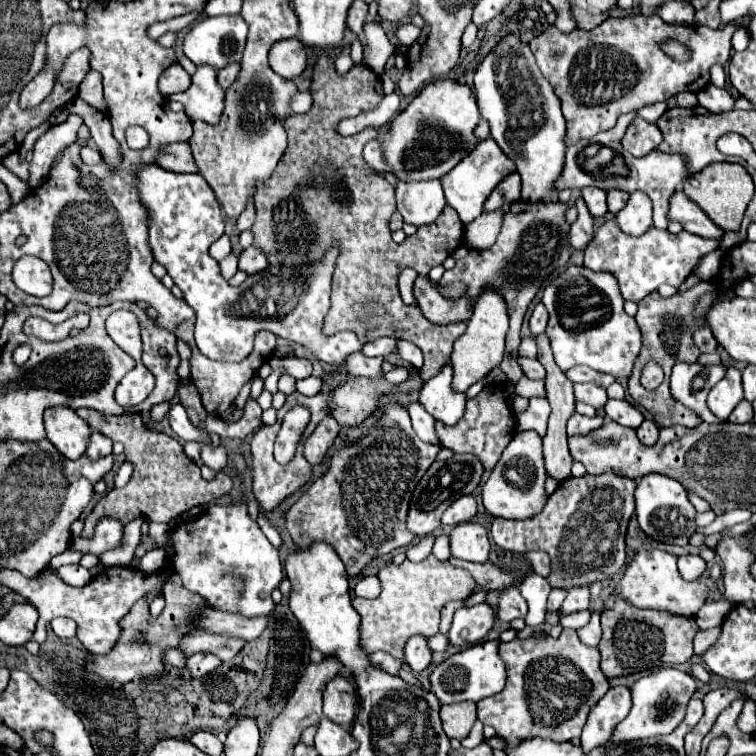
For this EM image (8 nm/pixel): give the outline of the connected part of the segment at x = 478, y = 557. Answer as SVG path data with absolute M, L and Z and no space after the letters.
M464 522L450 532L450 550L454 558L484 564L490 554L490 540L484 526L476 522Z

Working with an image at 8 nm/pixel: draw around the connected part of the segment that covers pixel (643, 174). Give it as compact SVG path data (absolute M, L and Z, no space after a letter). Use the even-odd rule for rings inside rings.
M630 112L618 118L618 124L608 130L608 132L600 132L588 140L580 140L578 144L572 144L566 152L566 164L564 164L564 172L558 178L556 188L586 188L586 186L596 186L602 190L626 190L626 192L636 192L642 190L650 196L652 204L654 204L654 226L658 228L666 228L666 208L670 206L670 196L674 196L674 192L678 190L678 186L684 182L684 178L688 178L688 168L686 168L686 156L680 154L668 154L668 152L660 152L654 150L648 156L636 158L630 156L630 152L626 152L620 144L620 136L618 136L618 128L628 128L628 124L634 120L636 114ZM588 150L590 156L588 156ZM600 152L608 152L608 156L598 158Z

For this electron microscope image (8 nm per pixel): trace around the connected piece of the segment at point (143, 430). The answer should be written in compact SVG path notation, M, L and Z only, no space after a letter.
M78 408L76 412L82 420L90 424L92 430L108 436L112 442L122 442L126 462L134 466L130 482L124 488L112 488L86 516L82 532L84 538L92 536L94 526L102 516L114 516L124 524L138 516L148 516L152 518L152 522L168 524L178 516L186 514L190 508L204 502L214 502L232 490L232 478L226 472L220 472L220 480L206 482L200 476L198 464L192 464L192 460L184 454L184 446L168 434L148 428L138 412L124 412L122 416L106 416L88 408Z

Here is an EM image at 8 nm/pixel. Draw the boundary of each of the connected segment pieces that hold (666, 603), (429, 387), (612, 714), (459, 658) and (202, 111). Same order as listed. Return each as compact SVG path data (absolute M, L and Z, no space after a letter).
M642 550L628 564L614 594L620 594L624 600L628 600L630 604L638 608L656 608L656 610L672 612L672 614L694 616L698 608L704 604L704 600L708 598L708 588L700 580L694 580L694 582L682 580L676 568L674 554L662 552L662 550Z
M446 364L434 378L426 380L418 400L424 404L424 408L440 422L452 426L464 416L466 408L466 394L454 392L452 388L452 366Z
M614 686L606 692L606 696L590 710L584 732L582 732L582 752L592 752L602 746L610 732L626 718L630 712L630 688Z
M498 640L474 644L438 664L430 674L430 690L436 694L440 704L454 704L464 700L480 702L482 698L498 694L498 690L504 688L506 680L506 664L498 656L498 646L500 646Z
M202 64L192 74L192 86L186 92L170 95L168 100L182 102L190 120L216 124L224 108L224 90L216 82L216 70Z

